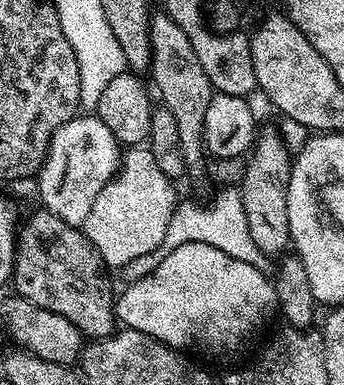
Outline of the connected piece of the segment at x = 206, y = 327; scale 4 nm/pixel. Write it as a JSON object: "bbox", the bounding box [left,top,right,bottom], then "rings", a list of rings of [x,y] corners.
{"bbox":[116,242,276,356],"rings":[[[188,242],[184,246],[176,246],[176,250],[165,253],[159,259],[156,270],[152,270],[152,274],[148,274],[144,278],[140,278],[140,282],[135,284],[127,284],[121,290],[116,300],[116,316],[125,327],[135,328],[137,332],[148,334],[152,338],[156,338],[161,344],[167,344],[170,348],[177,348],[186,354],[194,354],[190,352],[199,352],[202,356],[234,356],[242,347],[245,346],[246,340],[250,340],[254,336],[254,331],[269,318],[275,315],[276,301],[274,298],[274,286],[269,275],[264,276],[260,268],[255,264],[240,262],[238,258],[232,258],[228,254],[224,254],[224,250],[216,250],[216,246],[208,246],[202,242]]]}

